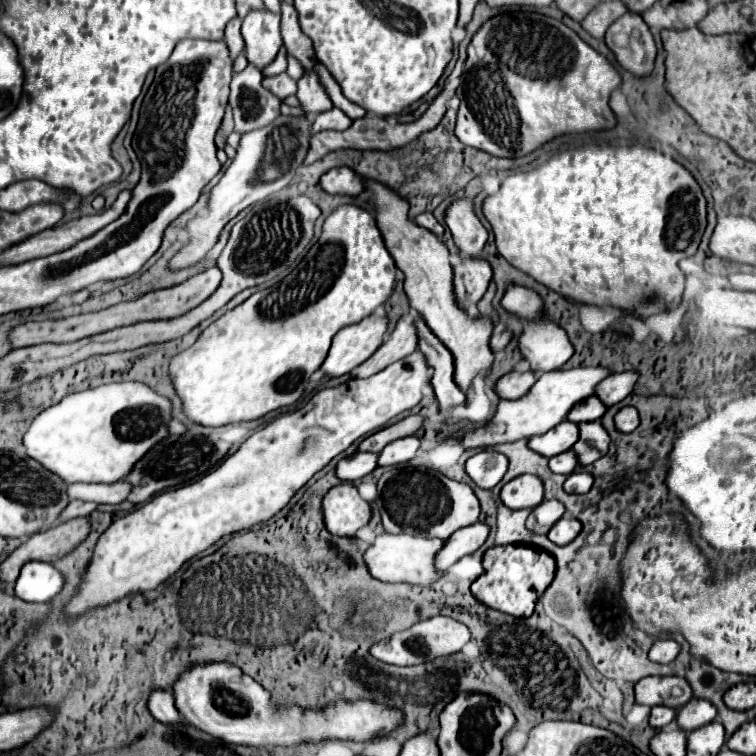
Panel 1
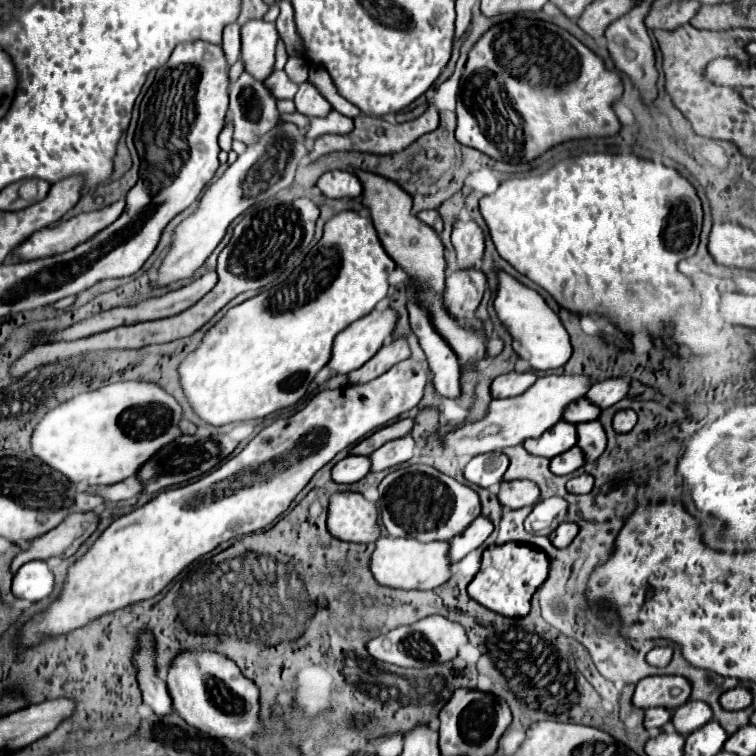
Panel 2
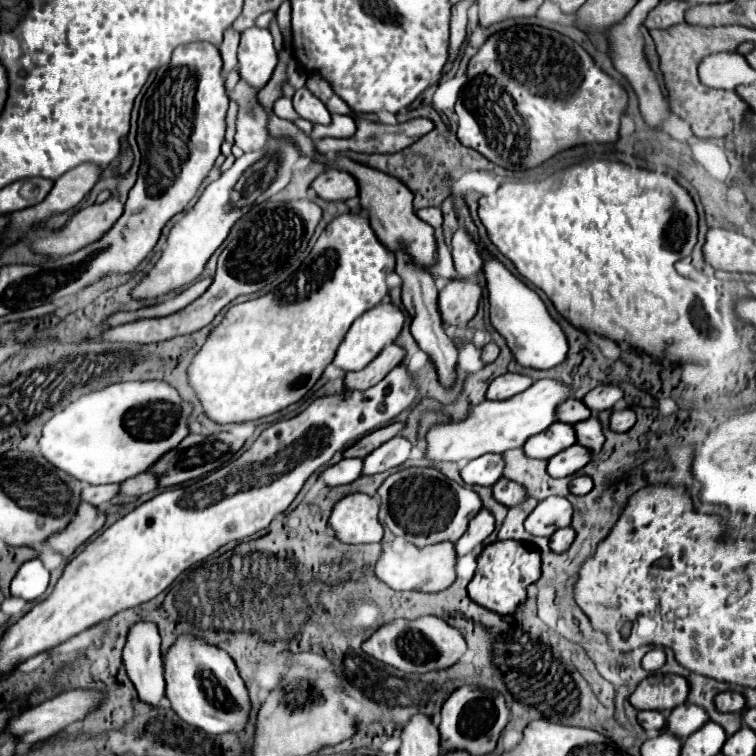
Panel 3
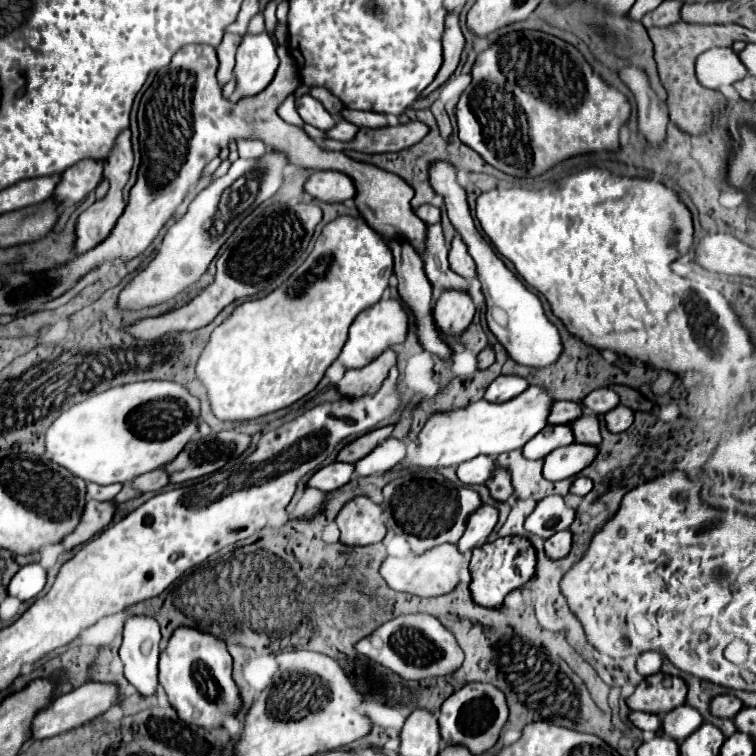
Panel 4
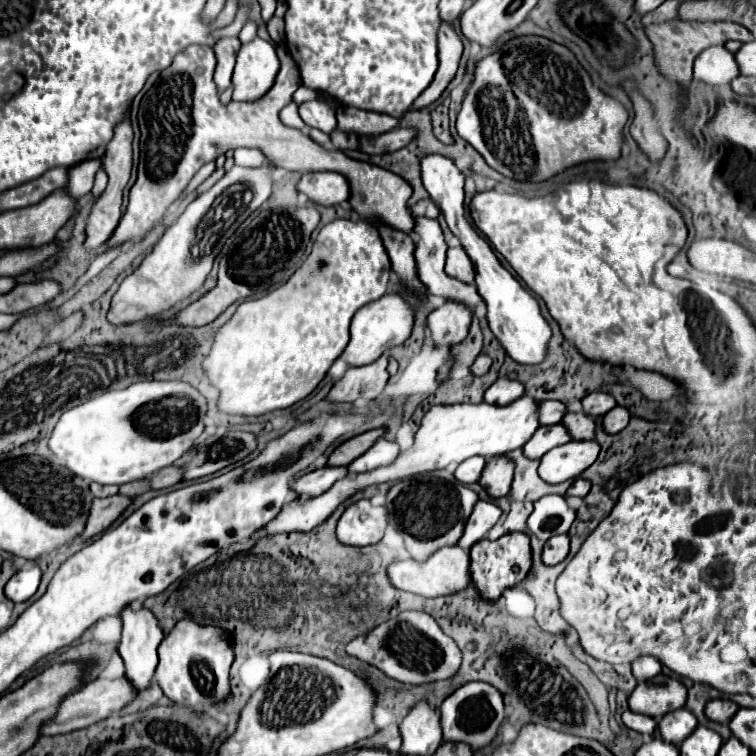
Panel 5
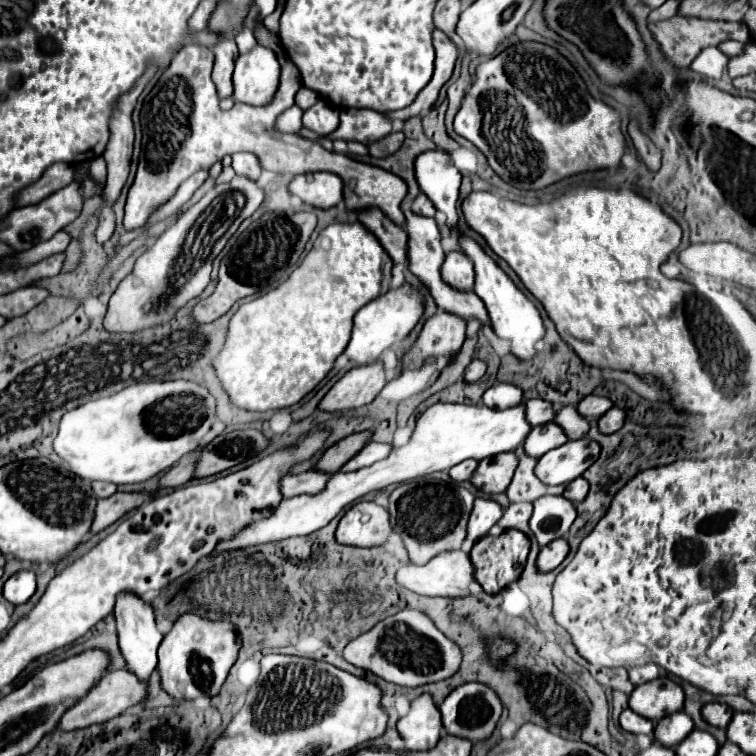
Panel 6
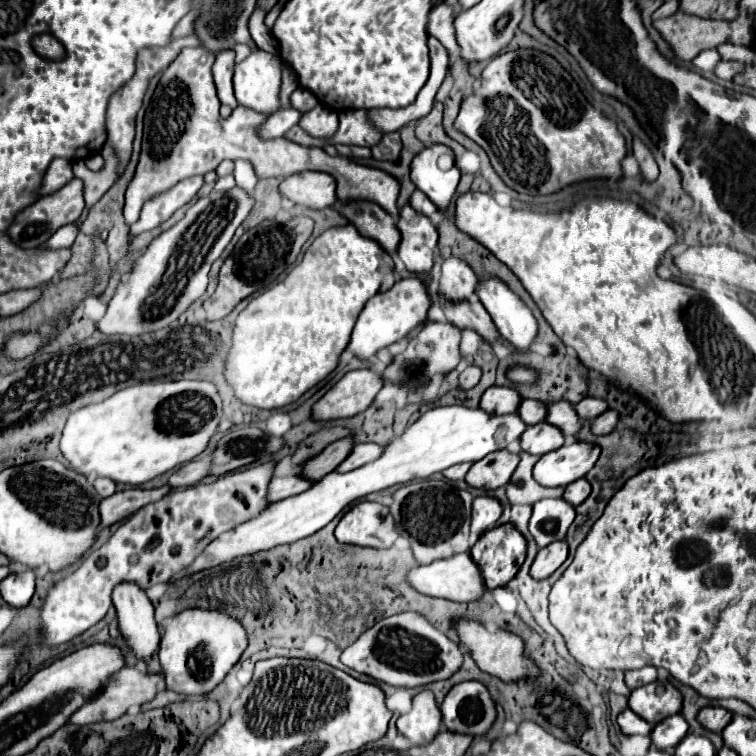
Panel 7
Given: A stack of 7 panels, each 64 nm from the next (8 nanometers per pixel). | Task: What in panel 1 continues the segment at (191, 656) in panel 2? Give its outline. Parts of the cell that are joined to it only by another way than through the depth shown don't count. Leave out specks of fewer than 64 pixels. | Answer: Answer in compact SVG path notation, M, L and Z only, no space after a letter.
M224 662L188 668L188 672L172 684L172 694L176 710L188 724L214 738L246 746L294 746L300 742L320 742L328 738L364 742L394 730L402 722L402 714L398 710L370 700L338 702L324 710L300 710L298 706L272 708L270 694L256 680L240 672L238 666Z

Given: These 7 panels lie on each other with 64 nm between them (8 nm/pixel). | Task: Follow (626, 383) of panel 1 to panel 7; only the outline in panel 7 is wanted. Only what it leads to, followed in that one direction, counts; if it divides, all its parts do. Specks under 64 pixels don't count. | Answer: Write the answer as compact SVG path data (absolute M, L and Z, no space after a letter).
M584 398L584 400L580 400L580 402L574 406L574 410L576 410L576 414L578 414L582 420L594 420L598 414L606 412L608 406L606 406L606 402L600 400L600 398Z

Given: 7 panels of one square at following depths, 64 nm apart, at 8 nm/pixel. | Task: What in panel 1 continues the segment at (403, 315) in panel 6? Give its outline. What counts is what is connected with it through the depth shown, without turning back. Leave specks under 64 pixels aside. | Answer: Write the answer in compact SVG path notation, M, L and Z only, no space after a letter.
M370 314L368 318L342 328L332 340L322 370L328 376L342 376L352 372L380 348L388 330L388 322L390 320L386 314Z

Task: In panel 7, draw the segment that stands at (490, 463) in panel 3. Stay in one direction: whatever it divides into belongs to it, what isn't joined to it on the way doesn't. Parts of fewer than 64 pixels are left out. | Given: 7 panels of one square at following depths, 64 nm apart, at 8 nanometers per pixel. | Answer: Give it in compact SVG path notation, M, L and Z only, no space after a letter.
M464 462L464 464L456 464L456 466L452 466L452 468L448 468L448 470L444 470L442 474L448 478L448 480L464 480L464 476L466 476L466 472L470 470L470 462Z

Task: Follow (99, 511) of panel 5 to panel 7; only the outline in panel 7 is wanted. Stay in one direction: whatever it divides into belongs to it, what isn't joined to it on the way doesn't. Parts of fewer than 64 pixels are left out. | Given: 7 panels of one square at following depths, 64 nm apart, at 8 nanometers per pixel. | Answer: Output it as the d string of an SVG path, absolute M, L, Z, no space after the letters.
M162 486L154 490L140 490L140 488L130 488L124 492L116 492L108 498L102 500L100 504L100 516L102 516L102 526L110 526L114 522L120 522L140 510L142 506L150 502L158 502L162 496L166 496L172 490L172 486Z

